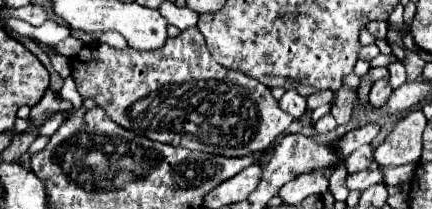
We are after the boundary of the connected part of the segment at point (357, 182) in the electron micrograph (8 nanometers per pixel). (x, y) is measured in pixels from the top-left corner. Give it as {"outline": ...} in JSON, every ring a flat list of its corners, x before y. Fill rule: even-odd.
{"outline":[[381,168,363,170,363,172,357,172,357,174,351,174,351,176,347,176,347,180,345,180,345,184,347,184,349,190,365,190,365,188,375,186,375,184,379,184,379,182,385,182]]}

